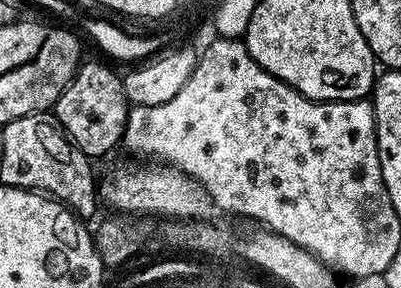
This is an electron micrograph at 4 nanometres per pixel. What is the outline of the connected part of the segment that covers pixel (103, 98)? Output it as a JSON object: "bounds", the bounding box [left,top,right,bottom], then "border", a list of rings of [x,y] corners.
{"bounds":[53,62,128,158],"border":[[[83,62],[55,103],[53,116],[72,144],[76,144],[87,157],[96,158],[120,147],[127,125],[128,107],[120,73],[103,64]]]}

